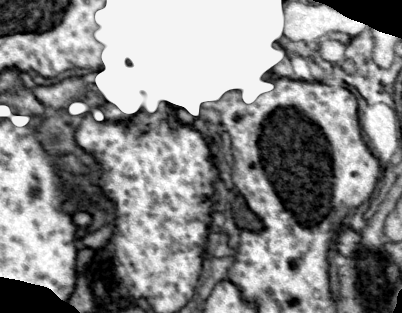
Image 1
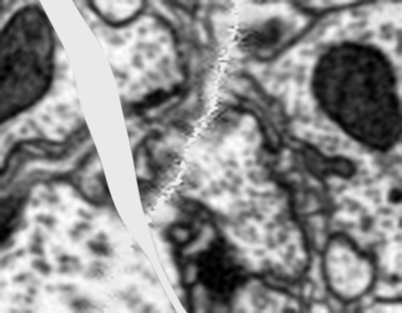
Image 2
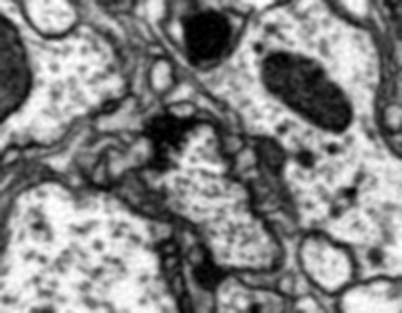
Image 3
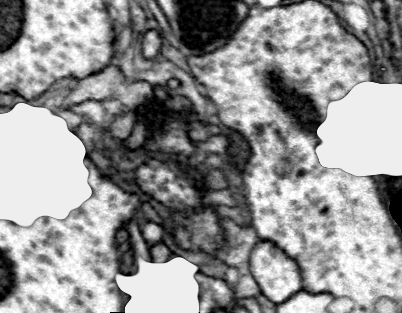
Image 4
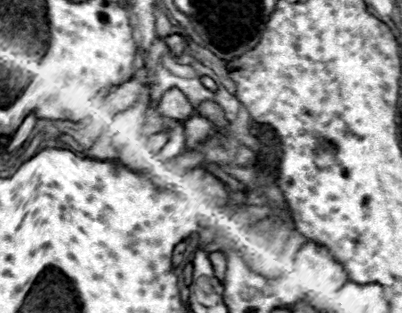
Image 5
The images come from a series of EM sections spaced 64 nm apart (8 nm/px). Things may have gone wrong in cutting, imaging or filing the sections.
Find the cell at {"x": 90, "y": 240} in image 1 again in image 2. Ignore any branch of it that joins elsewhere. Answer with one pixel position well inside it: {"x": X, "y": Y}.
{"x": 203, "y": 242}

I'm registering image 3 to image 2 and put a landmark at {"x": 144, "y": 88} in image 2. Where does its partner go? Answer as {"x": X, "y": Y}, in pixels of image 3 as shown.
{"x": 94, "y": 97}

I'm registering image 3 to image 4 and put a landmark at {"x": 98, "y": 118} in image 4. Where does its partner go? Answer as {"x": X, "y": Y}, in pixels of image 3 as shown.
{"x": 122, "y": 151}

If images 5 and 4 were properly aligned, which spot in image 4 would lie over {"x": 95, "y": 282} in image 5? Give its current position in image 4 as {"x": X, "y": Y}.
{"x": 36, "y": 259}

